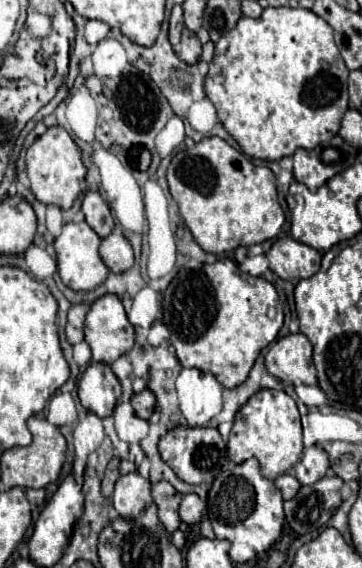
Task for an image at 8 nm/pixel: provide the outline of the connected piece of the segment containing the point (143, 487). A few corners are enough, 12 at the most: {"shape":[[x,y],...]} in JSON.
{"shape":[[137,471],[115,485],[113,507],[137,519],[151,503],[151,483]]}

